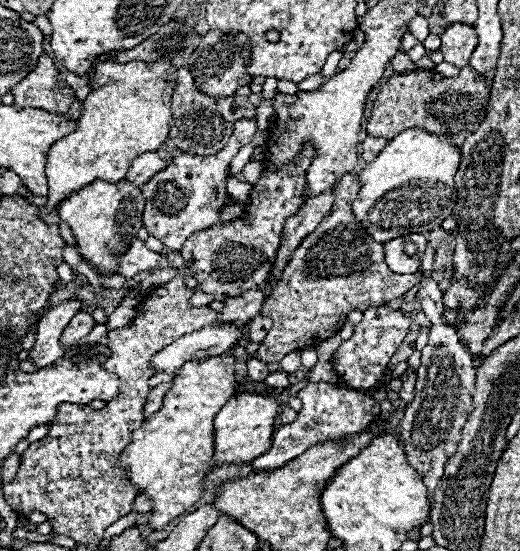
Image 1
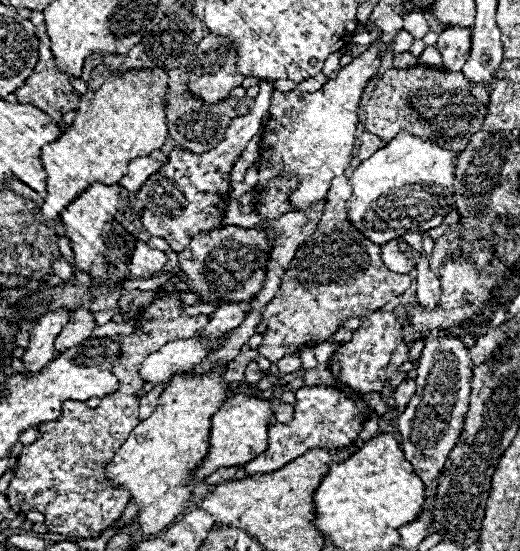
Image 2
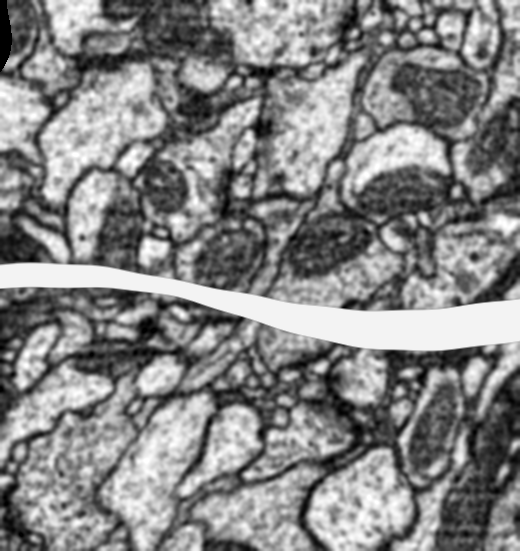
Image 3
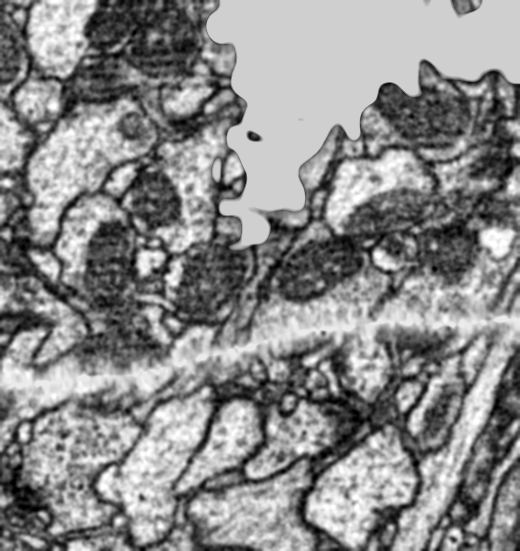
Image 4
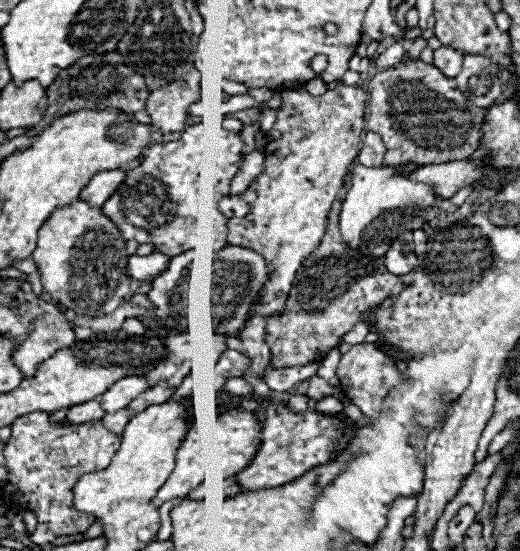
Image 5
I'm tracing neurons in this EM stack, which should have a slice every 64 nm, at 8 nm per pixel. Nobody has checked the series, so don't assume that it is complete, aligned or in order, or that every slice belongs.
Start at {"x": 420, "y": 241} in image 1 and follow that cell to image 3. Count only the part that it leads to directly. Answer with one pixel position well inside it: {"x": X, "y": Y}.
{"x": 399, "y": 235}

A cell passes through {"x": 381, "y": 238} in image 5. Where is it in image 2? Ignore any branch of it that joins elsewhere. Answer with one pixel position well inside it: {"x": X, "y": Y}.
{"x": 407, "y": 186}

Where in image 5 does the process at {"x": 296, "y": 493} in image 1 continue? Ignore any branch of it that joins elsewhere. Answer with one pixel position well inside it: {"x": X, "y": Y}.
{"x": 263, "y": 528}

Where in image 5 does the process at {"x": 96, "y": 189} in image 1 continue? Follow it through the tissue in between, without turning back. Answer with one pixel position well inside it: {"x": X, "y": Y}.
{"x": 79, "y": 252}

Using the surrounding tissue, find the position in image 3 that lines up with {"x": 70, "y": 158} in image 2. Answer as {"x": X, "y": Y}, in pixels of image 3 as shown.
{"x": 71, "y": 136}

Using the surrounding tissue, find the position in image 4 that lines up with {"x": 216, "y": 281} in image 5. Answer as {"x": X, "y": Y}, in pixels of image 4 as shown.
{"x": 205, "y": 276}

